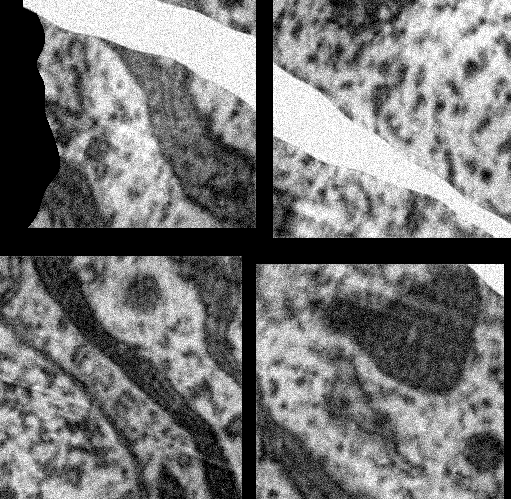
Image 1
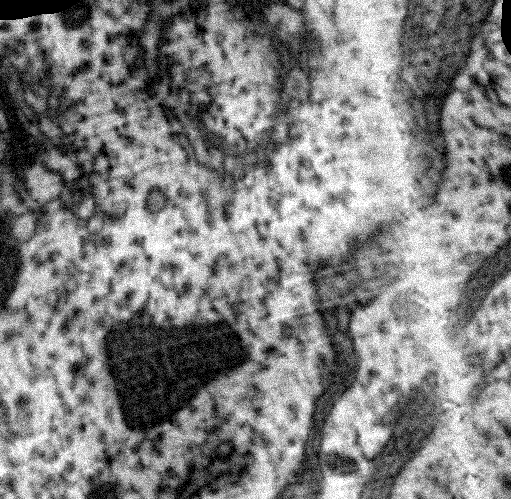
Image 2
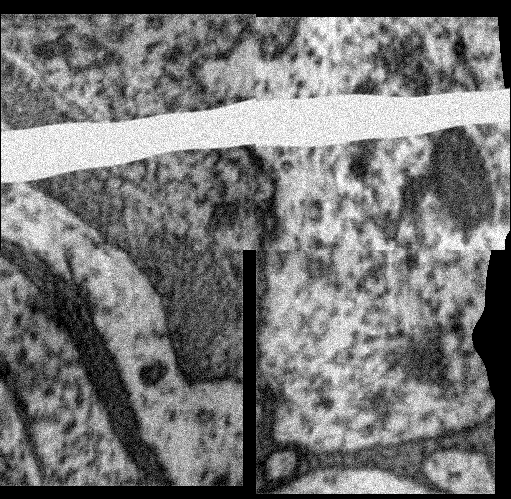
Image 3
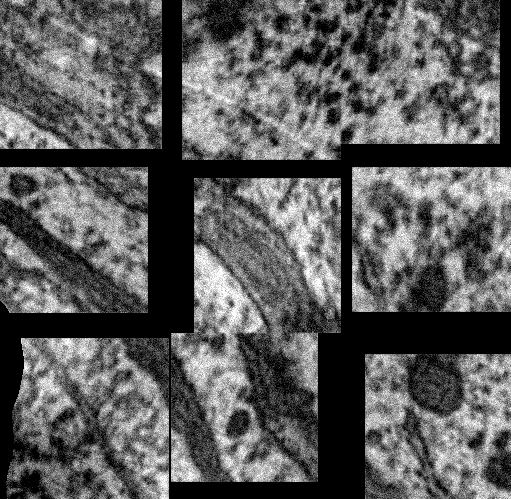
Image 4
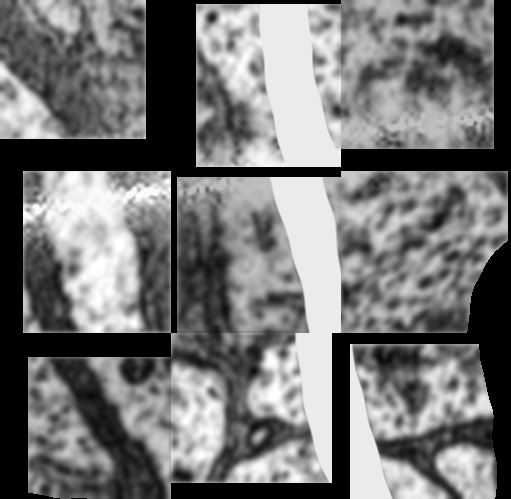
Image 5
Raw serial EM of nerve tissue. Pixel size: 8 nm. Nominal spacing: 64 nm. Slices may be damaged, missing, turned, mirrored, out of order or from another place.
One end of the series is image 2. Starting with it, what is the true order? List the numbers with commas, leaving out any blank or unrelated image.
2, 1, 4, 5, 3

